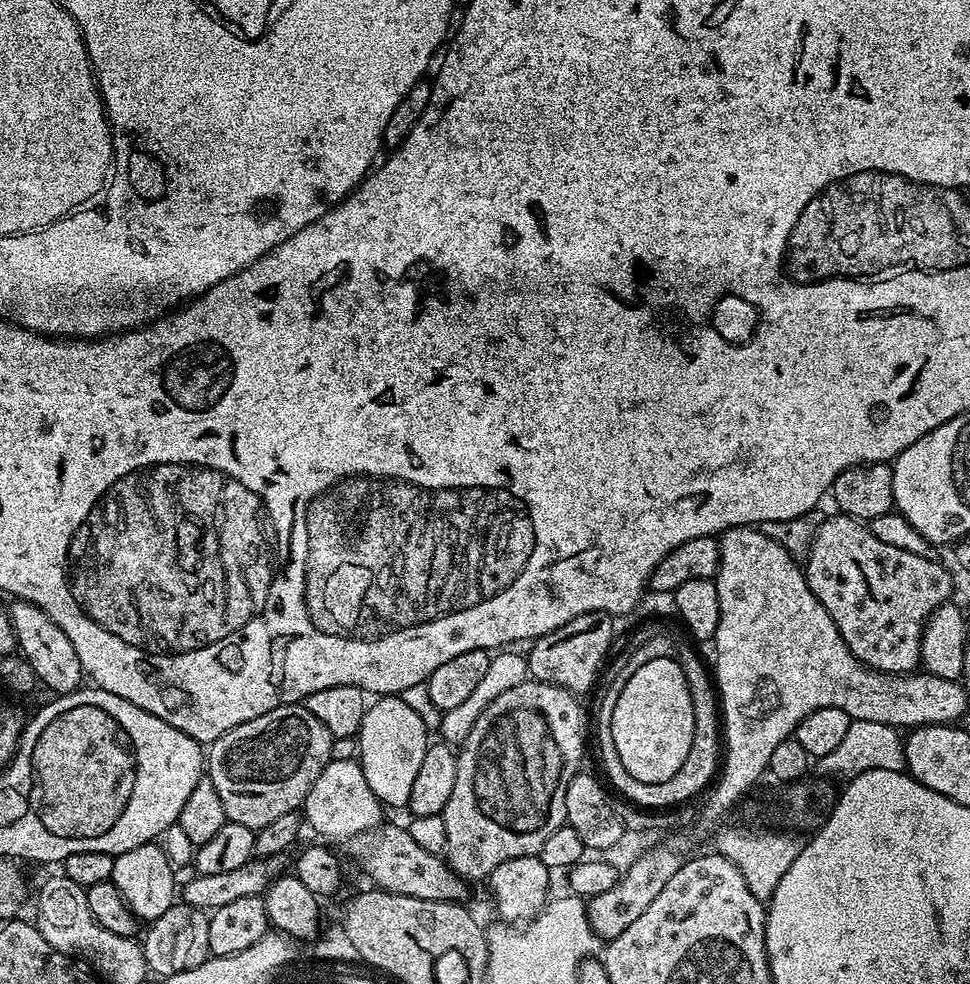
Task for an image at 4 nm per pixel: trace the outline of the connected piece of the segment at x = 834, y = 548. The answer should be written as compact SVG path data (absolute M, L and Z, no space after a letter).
M835 515L824 519L808 551L808 588L834 618L854 658L879 672L917 671L924 621L938 606L949 603L951 574L933 558L882 542L865 521Z

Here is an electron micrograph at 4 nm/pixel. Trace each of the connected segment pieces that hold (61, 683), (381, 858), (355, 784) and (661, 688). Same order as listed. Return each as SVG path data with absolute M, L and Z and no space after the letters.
M13 599L11 603L8 616L12 619L16 646L19 655L32 663L37 681L41 685L45 684L52 694L77 691L85 679L84 667L82 662L78 662L78 650L74 650L74 645L70 638L66 638L62 626L58 626L41 608L30 602Z
M386 824L371 833L372 841L364 848L364 872L376 883L373 885L377 889L406 894L410 898L467 901L469 885L449 866L443 855L435 856L430 850L422 850L422 846L410 838L407 827Z
M355 759L329 760L328 765L318 774L302 805L302 816L307 827L309 824L321 836L317 836L321 841L333 840L336 844L342 843L343 840L352 840L363 832L371 833L381 823L380 811L380 800L374 790L370 790L370 785L366 783L366 774L362 774Z
M671 655L654 658L630 675L612 718L612 740L618 758L638 782L661 784L686 762L694 735L694 709L687 689L686 674L680 662Z

